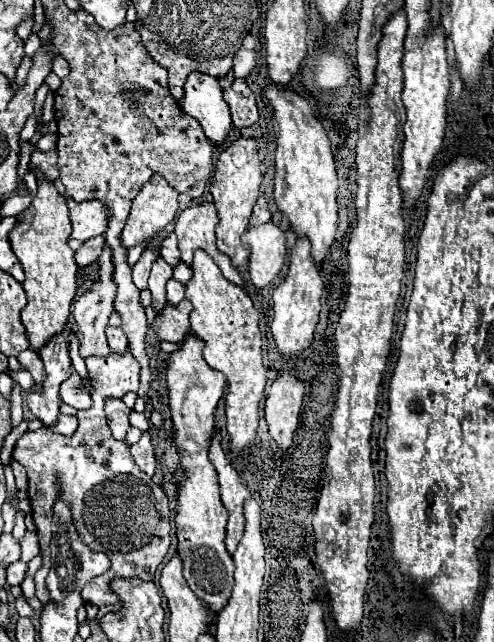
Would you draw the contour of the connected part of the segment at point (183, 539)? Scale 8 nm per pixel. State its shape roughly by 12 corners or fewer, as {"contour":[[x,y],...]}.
{"contour":[[190,335],[168,361],[184,471],[178,555],[218,613],[234,585],[226,509],[208,459],[222,373]]}

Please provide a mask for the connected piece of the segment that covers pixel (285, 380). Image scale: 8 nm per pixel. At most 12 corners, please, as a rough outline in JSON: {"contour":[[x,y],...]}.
{"contour":[[278,375],[266,395],[266,423],[276,445],[292,445],[304,385]]}

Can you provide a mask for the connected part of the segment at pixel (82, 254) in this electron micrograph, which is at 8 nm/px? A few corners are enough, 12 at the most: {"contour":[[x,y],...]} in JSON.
{"contour":[[104,235],[88,239],[76,251],[80,267],[94,263],[104,249]]}

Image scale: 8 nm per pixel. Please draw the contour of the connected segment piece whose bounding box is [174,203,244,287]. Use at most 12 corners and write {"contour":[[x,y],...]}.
{"contour":[[200,203],[178,215],[174,233],[182,261],[194,251],[214,259],[230,283],[244,287],[238,267],[214,243],[218,213]]}

